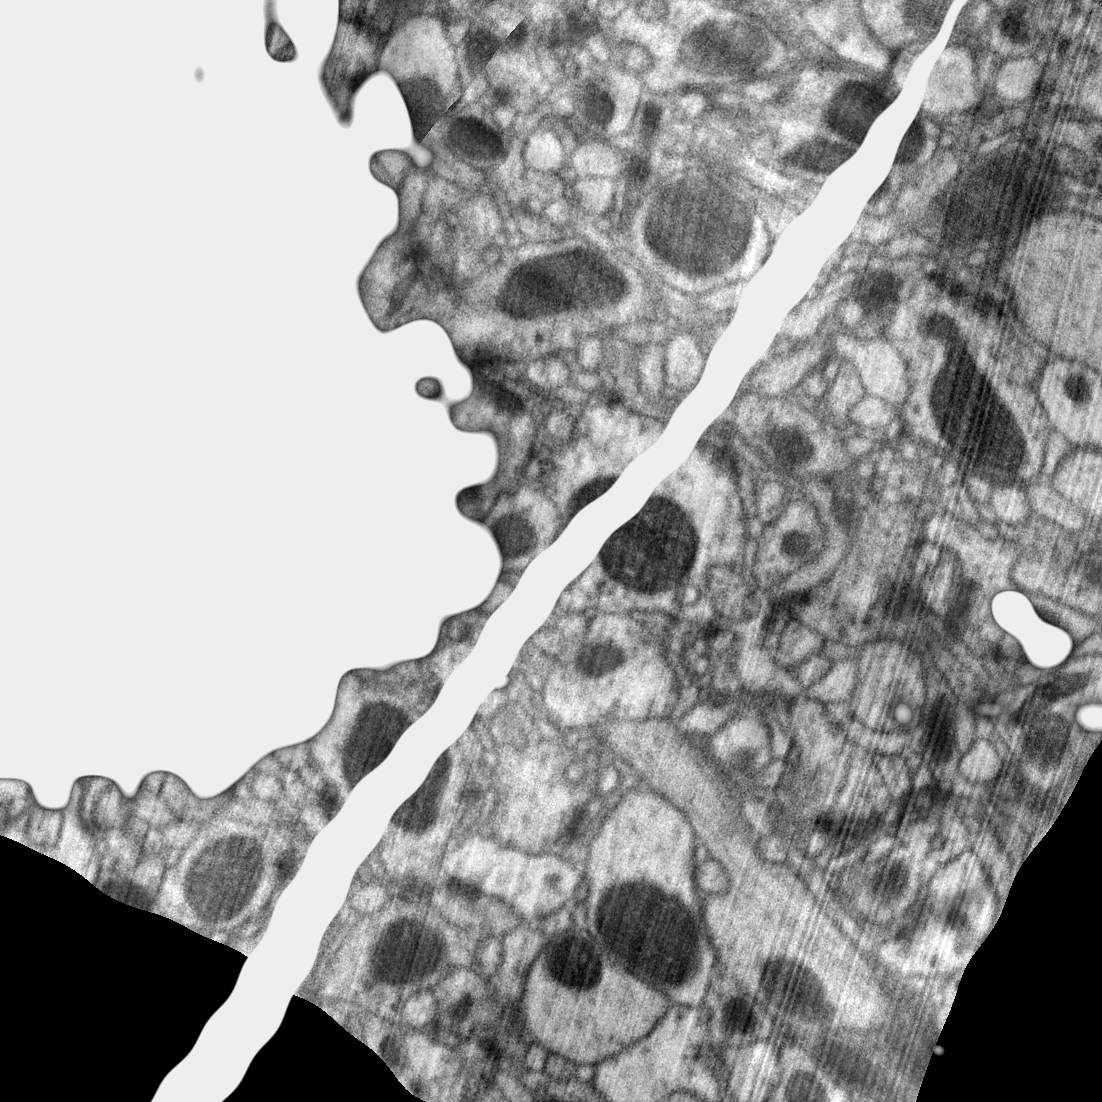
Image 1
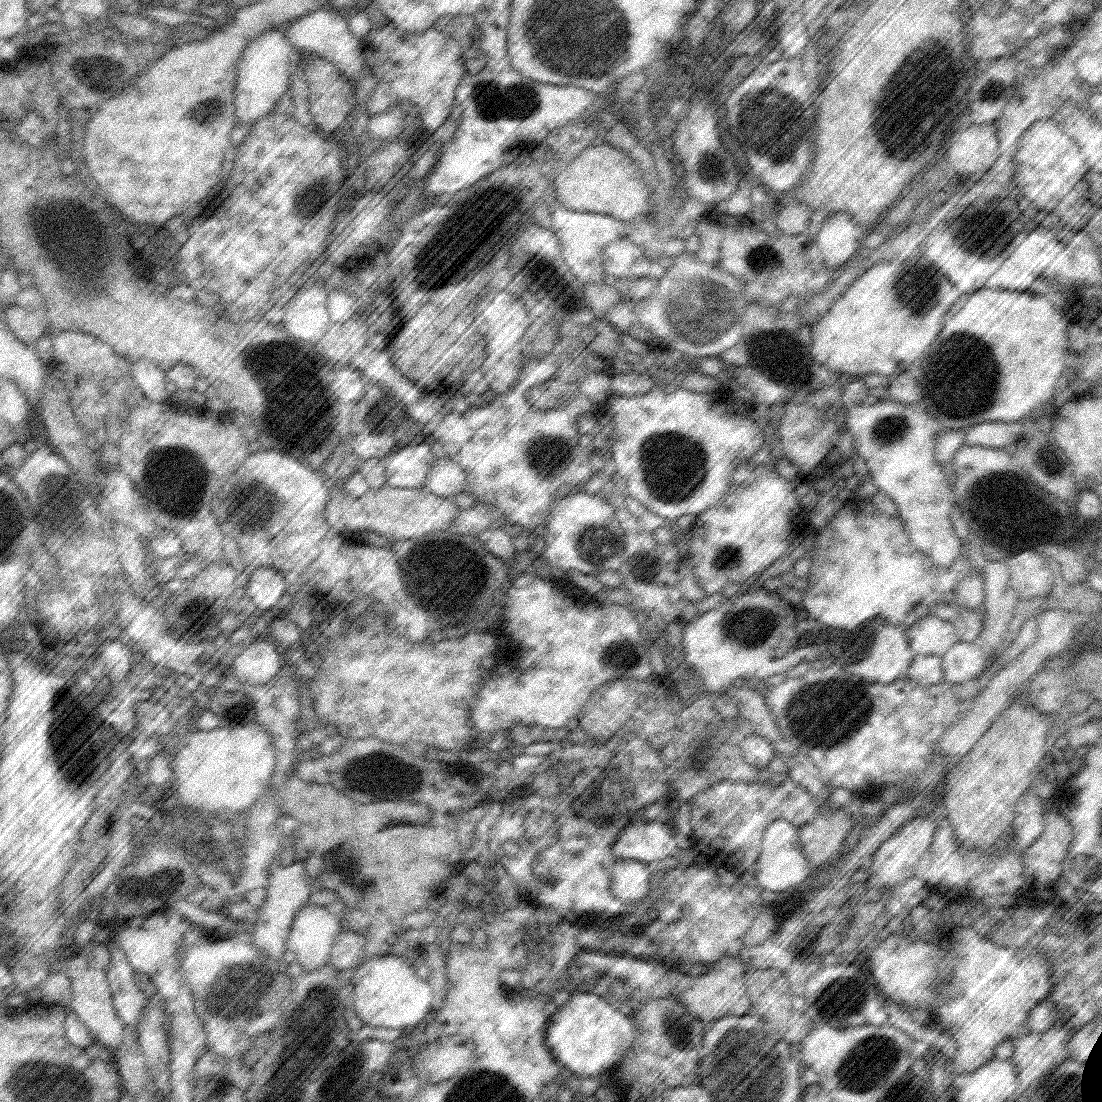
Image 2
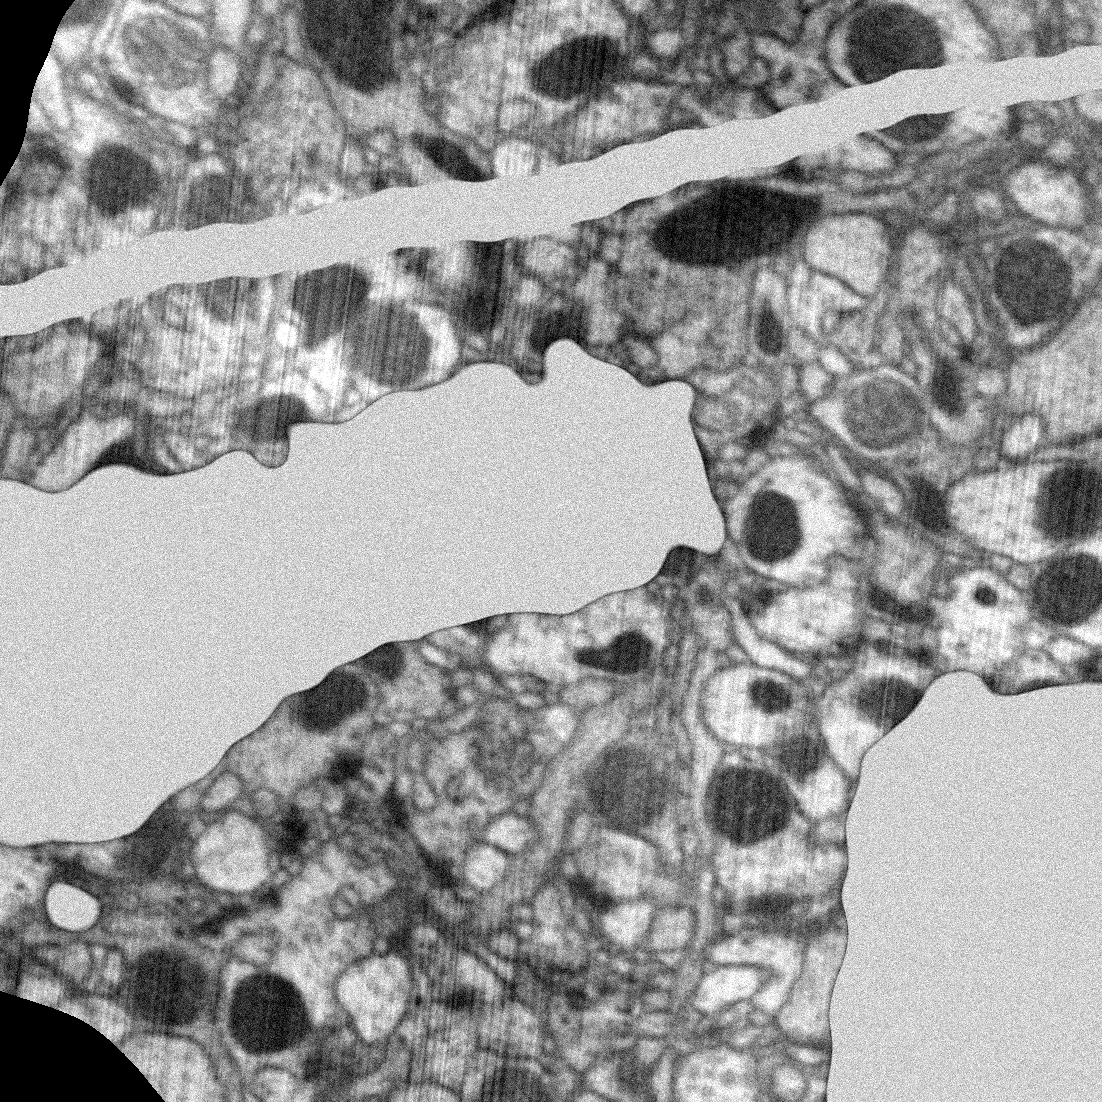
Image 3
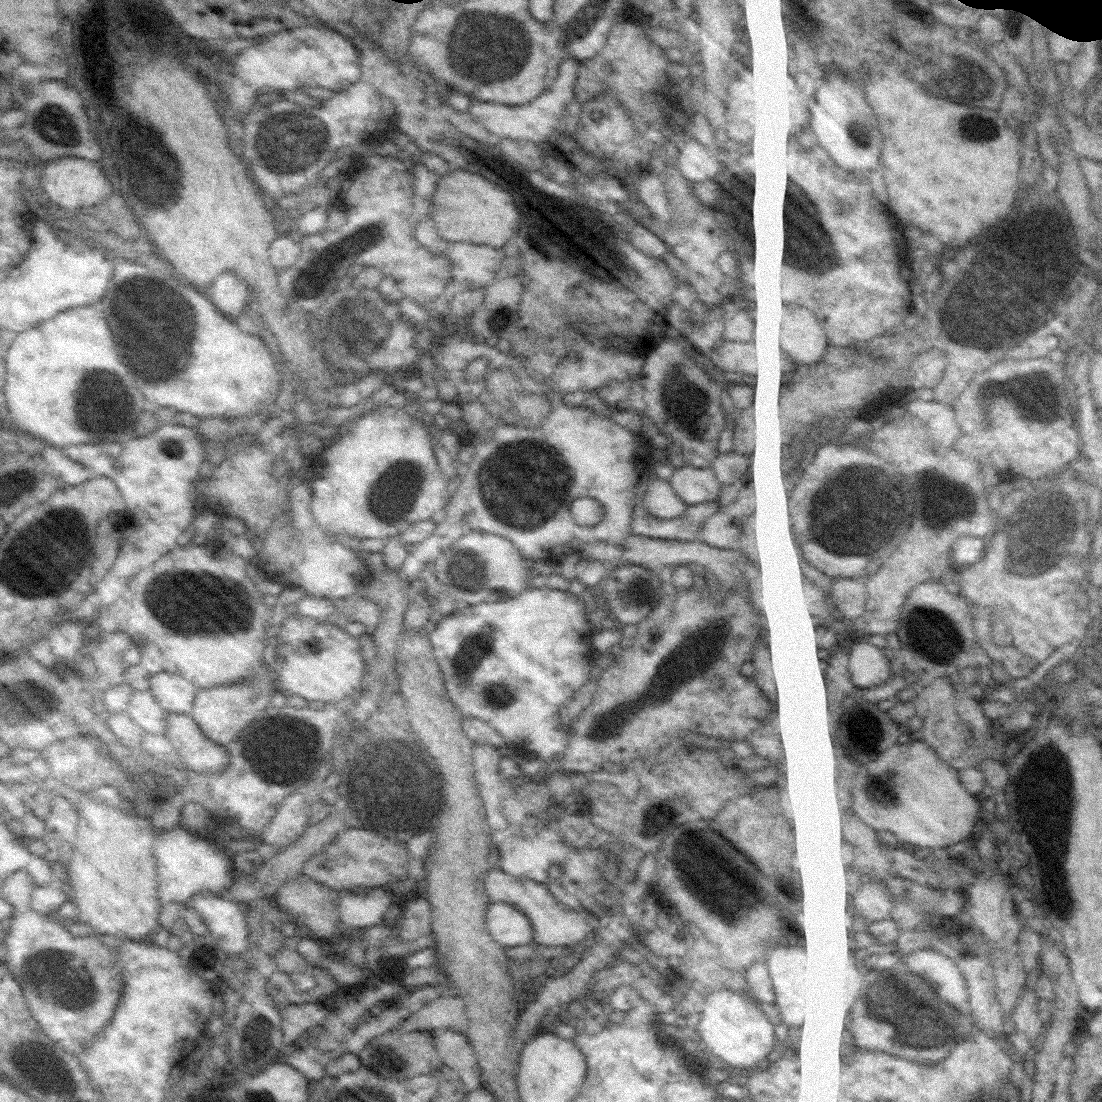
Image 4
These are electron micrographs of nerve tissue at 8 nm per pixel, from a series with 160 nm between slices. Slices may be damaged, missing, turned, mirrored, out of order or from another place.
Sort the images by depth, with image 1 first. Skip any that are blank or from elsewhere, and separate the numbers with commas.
1, 4, 3, 2

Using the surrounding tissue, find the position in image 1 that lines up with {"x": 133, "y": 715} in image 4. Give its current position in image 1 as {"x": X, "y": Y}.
{"x": 256, "y": 775}

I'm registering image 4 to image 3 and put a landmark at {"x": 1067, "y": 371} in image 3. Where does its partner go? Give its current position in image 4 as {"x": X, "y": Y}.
{"x": 215, "y": 202}

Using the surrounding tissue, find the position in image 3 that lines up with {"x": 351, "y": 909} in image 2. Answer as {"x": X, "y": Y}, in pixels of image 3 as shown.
{"x": 242, "y": 749}

